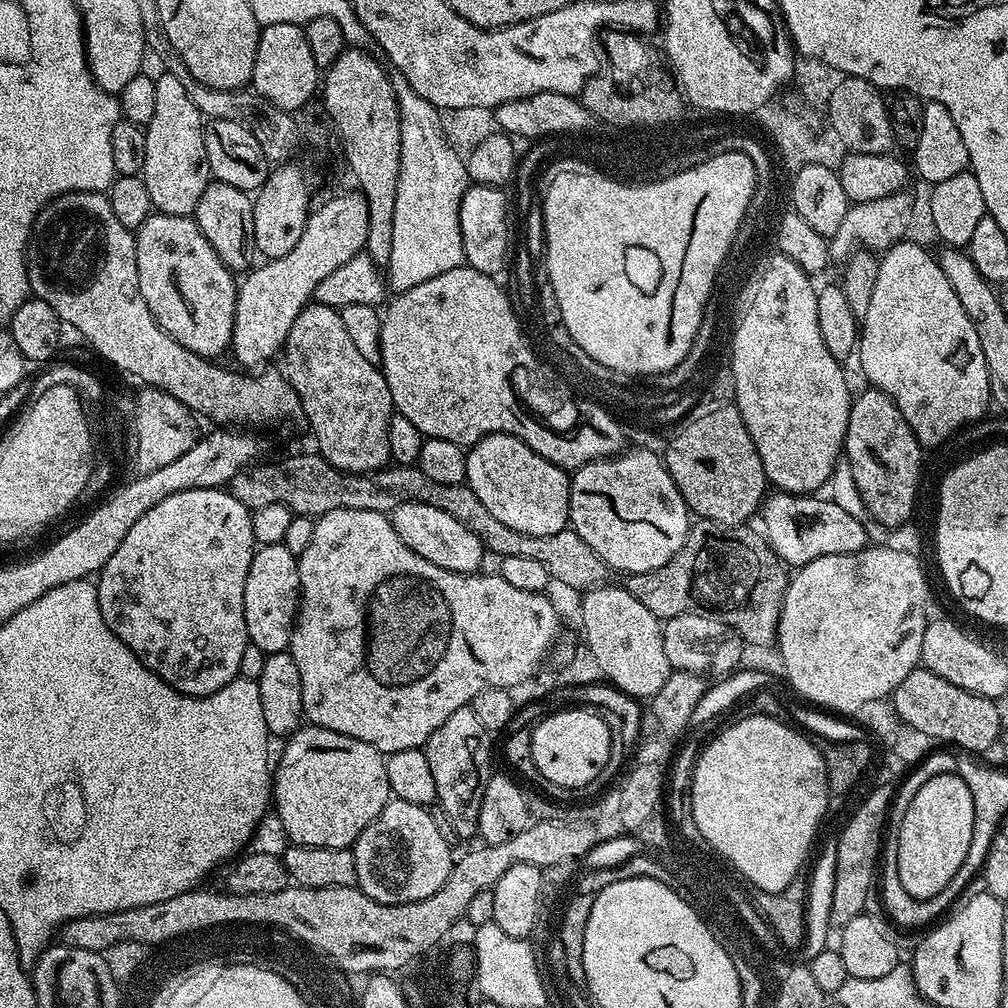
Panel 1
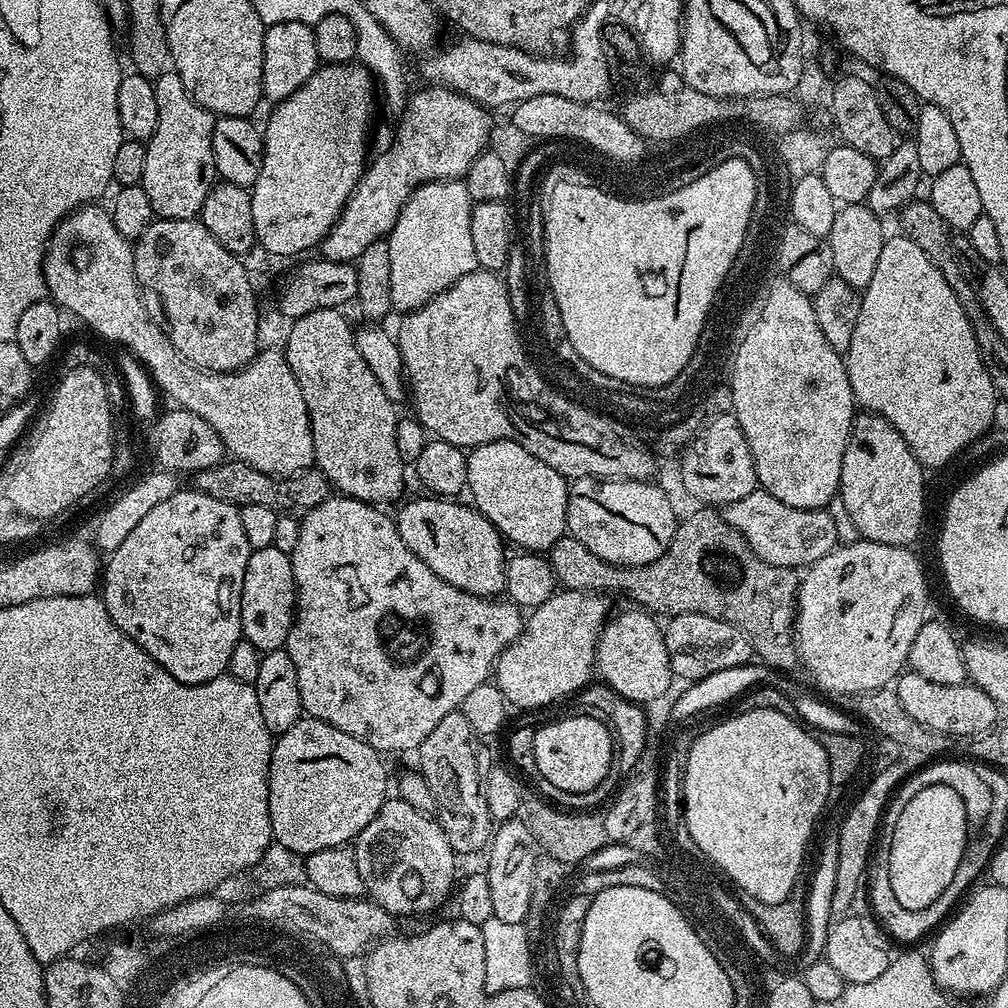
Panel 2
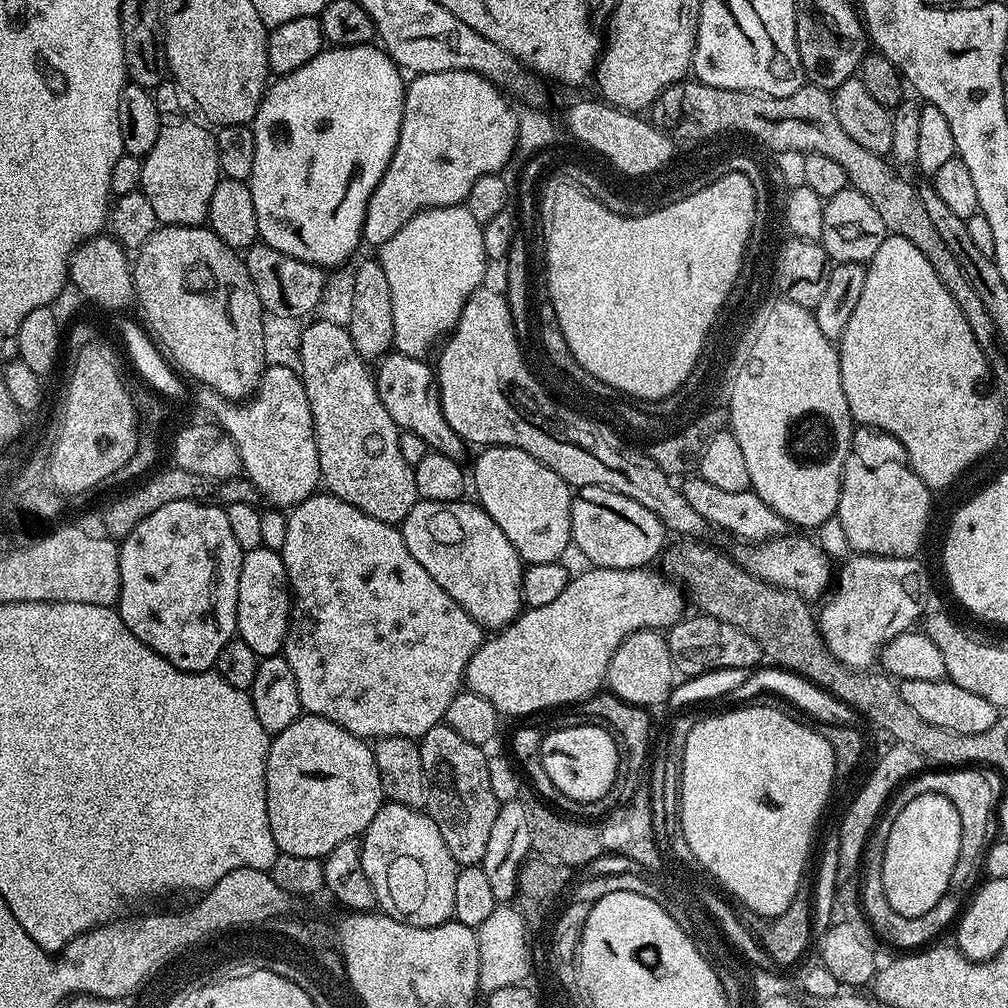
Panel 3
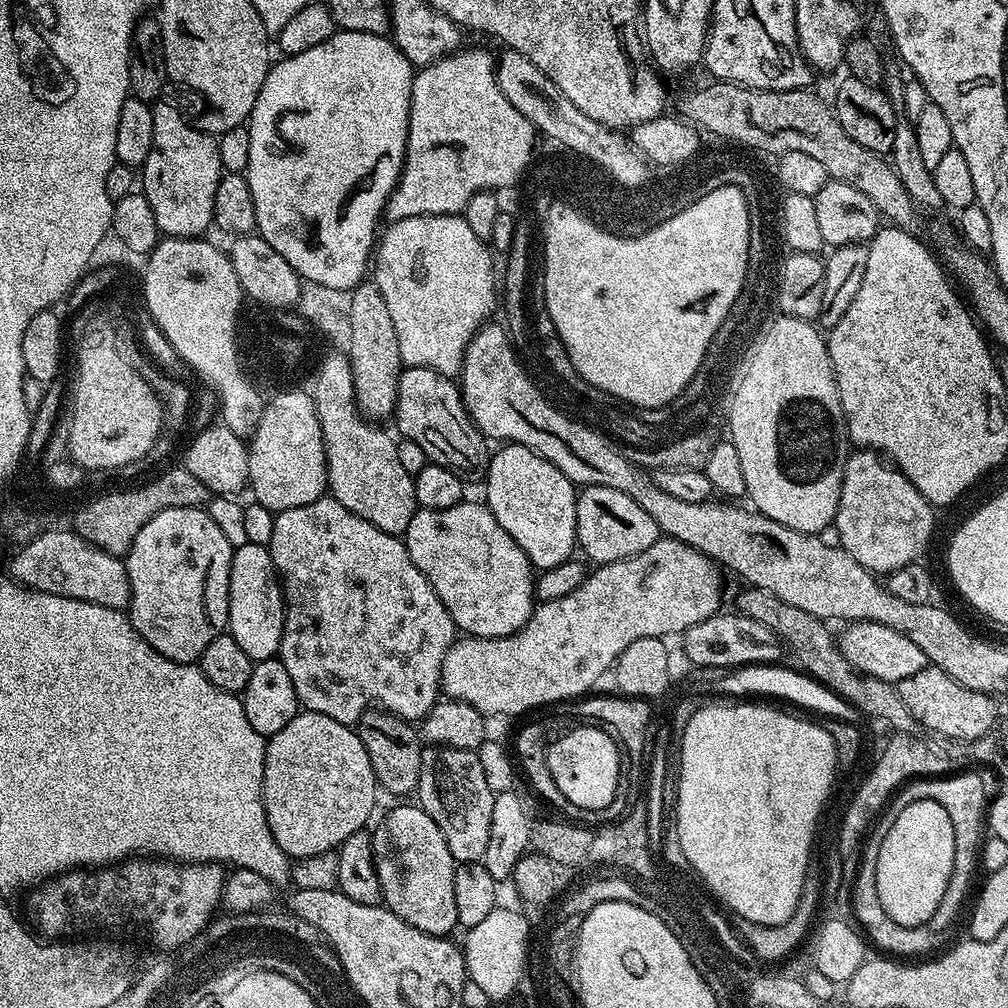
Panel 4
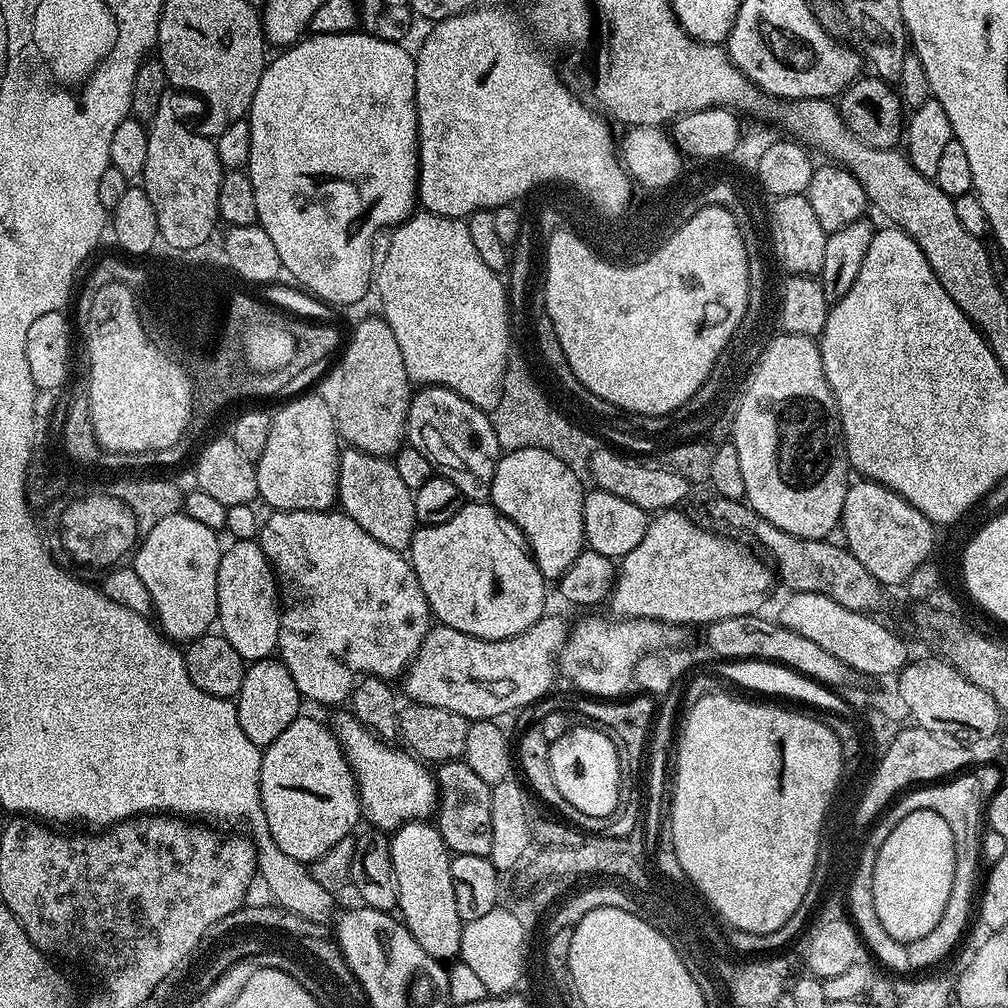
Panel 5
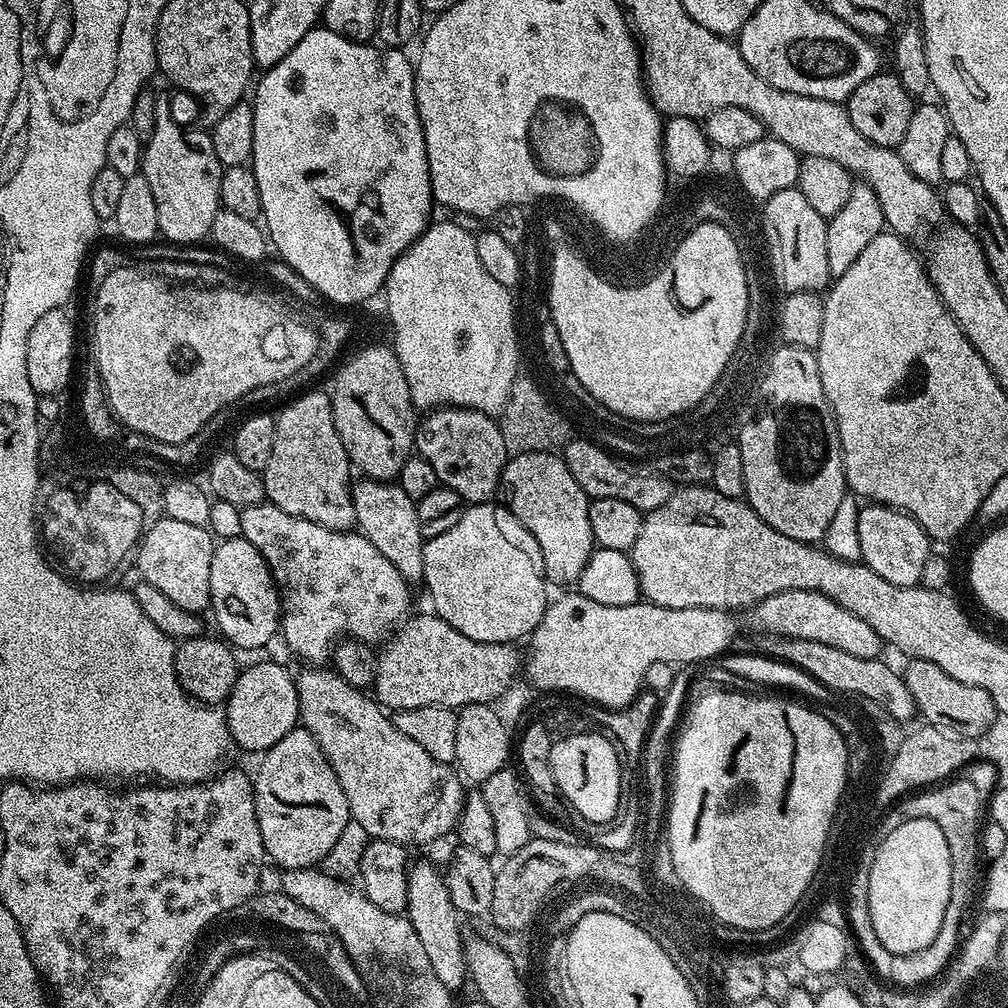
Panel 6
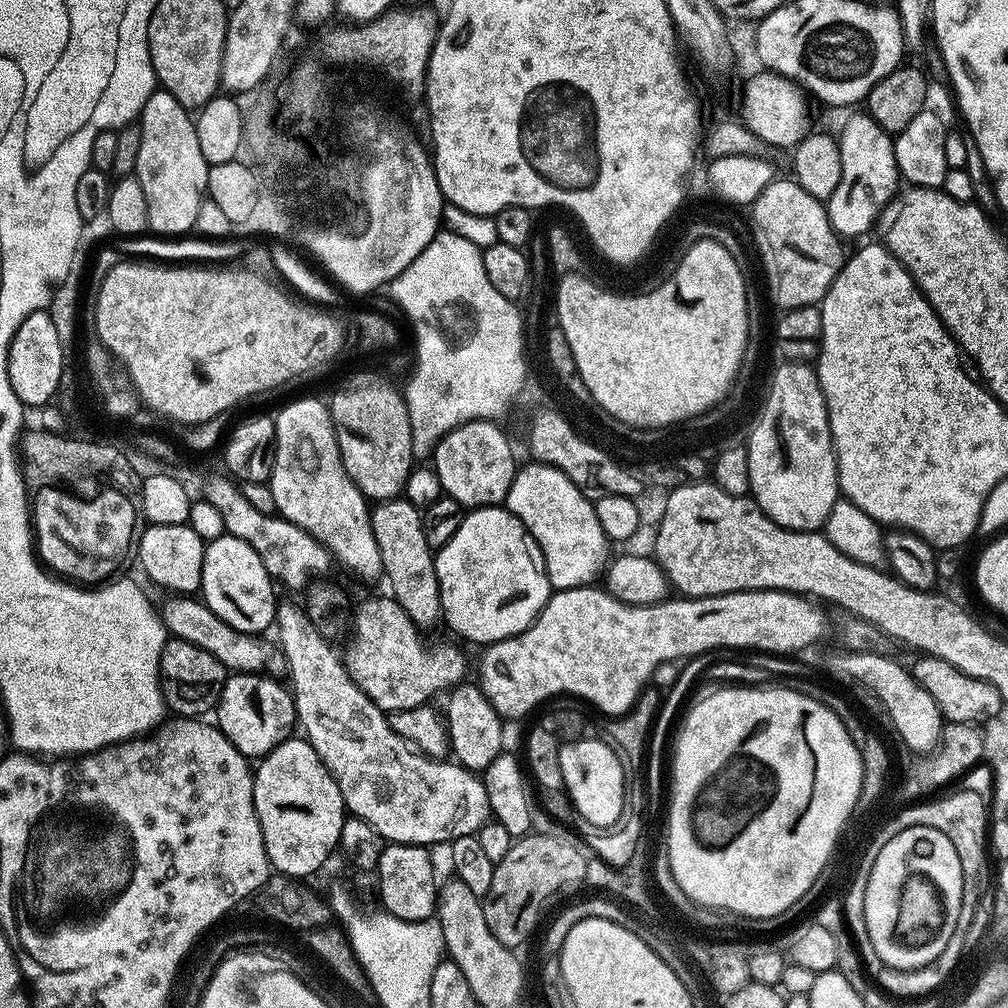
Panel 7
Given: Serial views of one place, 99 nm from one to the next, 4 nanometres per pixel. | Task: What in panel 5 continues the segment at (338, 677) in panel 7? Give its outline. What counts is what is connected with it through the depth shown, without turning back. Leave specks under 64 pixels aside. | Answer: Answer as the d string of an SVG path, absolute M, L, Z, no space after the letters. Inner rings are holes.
M345 710L340 718L332 724L336 738L342 746L356 779L356 789L360 795L360 807L366 820L376 830L395 830L403 824L411 824L413 820L424 820L435 813L438 803L436 777L427 763L421 762L411 751L403 747L391 748L387 739L381 739L375 732L369 731L357 720L351 711Z

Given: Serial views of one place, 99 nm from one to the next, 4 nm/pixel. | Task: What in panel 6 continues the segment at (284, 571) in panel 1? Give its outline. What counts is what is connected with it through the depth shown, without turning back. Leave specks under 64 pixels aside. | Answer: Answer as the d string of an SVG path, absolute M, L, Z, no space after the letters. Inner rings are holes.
M239 535L233 540L219 541L213 547L210 558L210 612L216 615L216 624L220 627L219 635L229 645L240 648L260 648L272 640L272 635L277 635L282 624L280 611L280 594L276 583L272 581L272 572L268 563L262 558L262 554L250 542Z

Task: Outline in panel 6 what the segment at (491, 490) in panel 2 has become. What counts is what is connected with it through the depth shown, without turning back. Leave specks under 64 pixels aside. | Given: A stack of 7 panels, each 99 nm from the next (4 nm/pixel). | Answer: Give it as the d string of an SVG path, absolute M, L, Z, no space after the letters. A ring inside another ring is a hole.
M555 451L518 453L509 459L504 466L504 472L500 476L499 491L508 495L507 507L530 530L530 534L538 542L544 574L549 581L556 584L575 585L579 581L582 570L594 550L592 531L590 530L590 510L588 509L590 498L578 486L574 474L570 474L568 464Z

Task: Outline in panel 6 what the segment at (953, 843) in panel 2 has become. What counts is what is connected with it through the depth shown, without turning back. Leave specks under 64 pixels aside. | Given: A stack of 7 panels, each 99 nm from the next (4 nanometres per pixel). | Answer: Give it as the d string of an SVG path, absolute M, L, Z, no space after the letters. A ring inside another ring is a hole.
M916 818L903 822L896 830L885 832L885 840L877 848L869 874L868 905L874 934L878 934L878 942L882 942L886 950L902 956L914 954L929 946L938 935L943 915L946 914L947 902L953 894L954 866L950 862L950 846L938 822Z

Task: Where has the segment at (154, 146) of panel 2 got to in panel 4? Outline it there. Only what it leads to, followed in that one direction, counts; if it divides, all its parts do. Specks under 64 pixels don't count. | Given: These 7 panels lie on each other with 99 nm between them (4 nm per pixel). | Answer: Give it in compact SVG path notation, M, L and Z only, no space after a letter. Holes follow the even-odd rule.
M156 102L152 104L154 114L154 146L142 166L142 191L150 210L154 210L154 222L158 222L161 233L168 238L200 238L214 221L214 194L222 175L218 158L217 137L201 130L195 123L187 124L184 116L172 104Z

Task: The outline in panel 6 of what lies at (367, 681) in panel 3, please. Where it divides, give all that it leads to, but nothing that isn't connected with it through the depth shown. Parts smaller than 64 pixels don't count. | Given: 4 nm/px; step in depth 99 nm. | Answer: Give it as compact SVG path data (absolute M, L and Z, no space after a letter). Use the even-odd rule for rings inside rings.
M271 502L241 508L240 517L240 535L260 551L279 591L284 644L298 659L305 660L305 665L327 665L334 645L341 638L359 640L369 646L379 645L409 615L408 607L412 604L409 581L404 580L402 574L398 574L398 570L394 570L394 566L390 566L387 558L379 552L378 546L360 535L359 531L330 530L326 526L318 526L318 522L286 514L286 510Z

